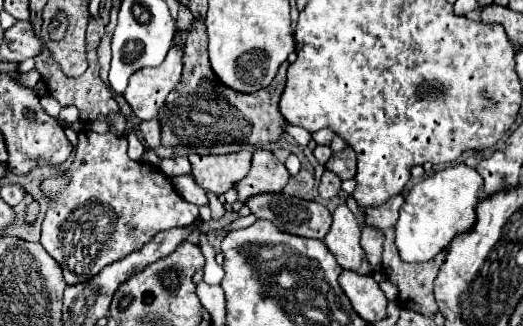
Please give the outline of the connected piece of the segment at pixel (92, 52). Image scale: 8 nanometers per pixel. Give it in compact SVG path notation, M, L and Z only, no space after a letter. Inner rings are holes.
M91 17L86 30L86 47L87 47L87 61L89 61L89 69L81 75L81 77L67 77L63 75L59 65L53 61L53 58L47 49L44 47L41 55L35 57L35 69L41 73L41 77L47 81L47 89L49 89L49 95L55 97L63 107L67 105L73 105L79 109L79 119L83 121L95 121L99 115L115 115L119 113L119 105L115 103L113 95L111 95L111 89L105 87L105 83L101 81L99 77L99 63L97 63L97 45L101 41L101 35L103 35L103 21ZM43 55L49 57L49 59L43 59Z

